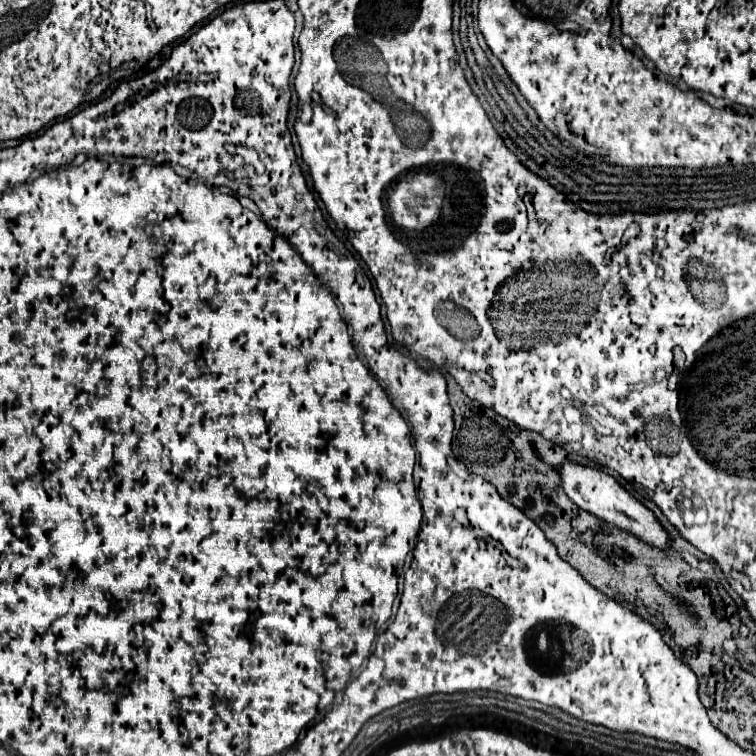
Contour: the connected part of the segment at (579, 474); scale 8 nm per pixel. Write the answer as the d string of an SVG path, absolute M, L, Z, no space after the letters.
M564 461L560 465L558 473L560 473L560 479L562 479L564 493L580 509L596 515L598 519L602 519L602 521L606 521L606 523L610 523L614 527L620 527L624 531L630 531L630 533L638 535L646 543L652 543L652 545L656 545L660 549L668 547L668 533L656 521L656 517L652 515L652 511L648 511L638 499L634 499L614 477L610 477L608 473L604 473L604 471L596 469L596 467L578 465L574 461Z

